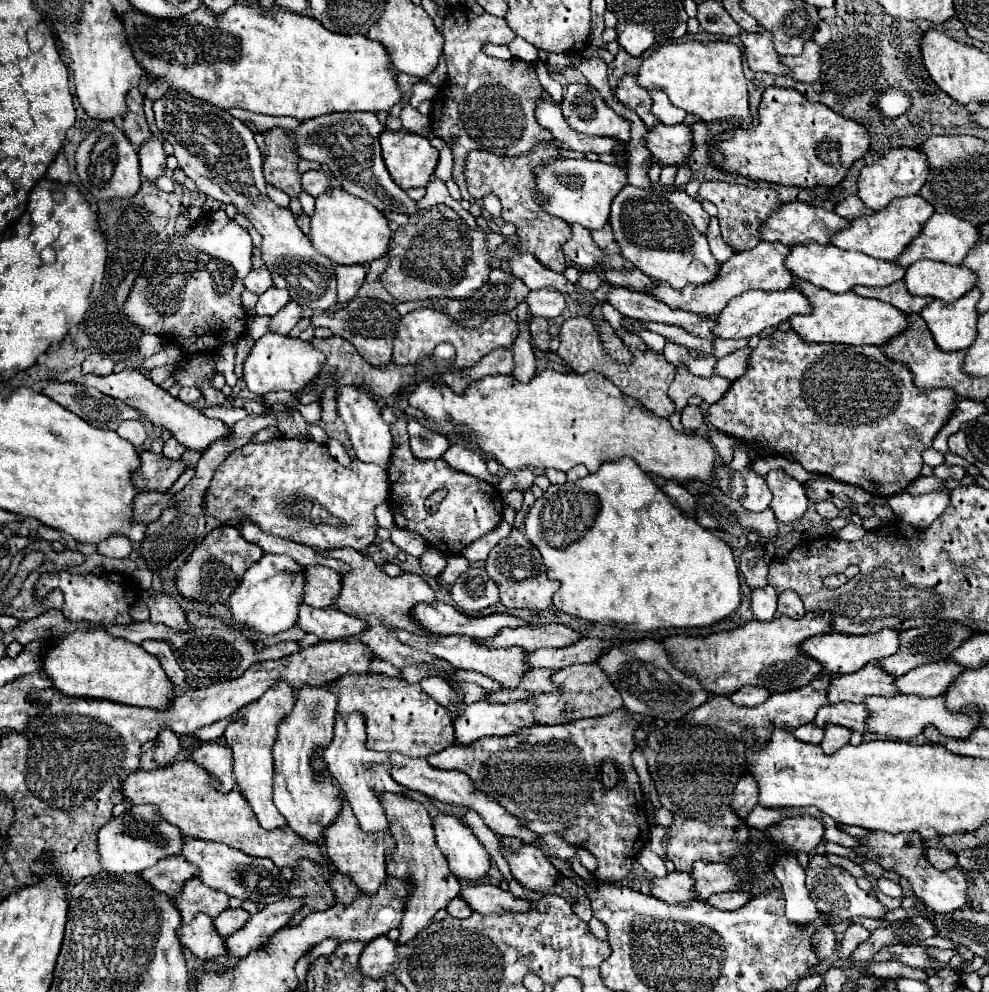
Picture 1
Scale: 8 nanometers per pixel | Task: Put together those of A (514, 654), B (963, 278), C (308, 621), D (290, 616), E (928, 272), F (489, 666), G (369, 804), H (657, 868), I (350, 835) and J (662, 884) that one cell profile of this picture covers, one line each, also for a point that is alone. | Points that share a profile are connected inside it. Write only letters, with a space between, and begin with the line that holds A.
A F
B E
C
D
G
H
I
J

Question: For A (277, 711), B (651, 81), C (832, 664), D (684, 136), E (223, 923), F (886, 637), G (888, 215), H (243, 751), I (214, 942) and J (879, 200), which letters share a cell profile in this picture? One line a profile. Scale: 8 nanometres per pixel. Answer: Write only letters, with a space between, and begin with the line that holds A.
A H
B
C F
D
E
G
I
J

